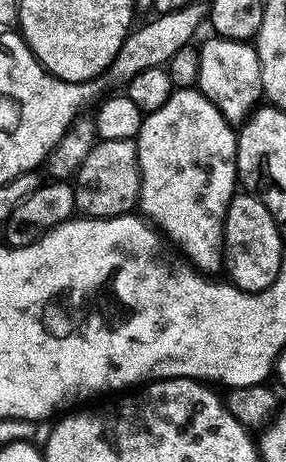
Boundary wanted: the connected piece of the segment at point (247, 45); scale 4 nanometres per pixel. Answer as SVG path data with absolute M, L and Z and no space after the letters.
M211 36L207 43L199 46L199 80L197 89L218 108L221 116L232 124L242 124L260 105L263 98L261 88L261 64L257 64L257 52L250 41L238 42Z

